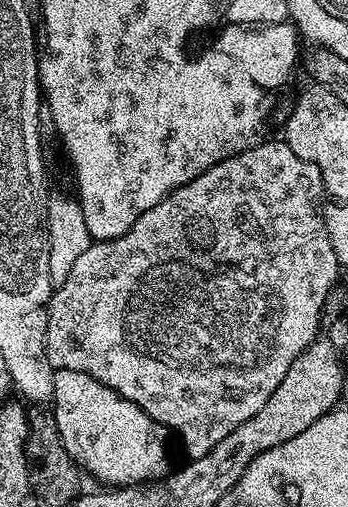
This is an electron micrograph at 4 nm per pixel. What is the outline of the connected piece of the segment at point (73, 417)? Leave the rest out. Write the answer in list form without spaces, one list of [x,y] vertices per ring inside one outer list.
[[[56,369],[53,373],[51,411],[67,454],[71,454],[78,468],[102,480],[105,483],[102,485],[135,486],[164,477],[170,471],[170,437],[165,425],[135,406],[135,402],[91,378],[91,374]]]

